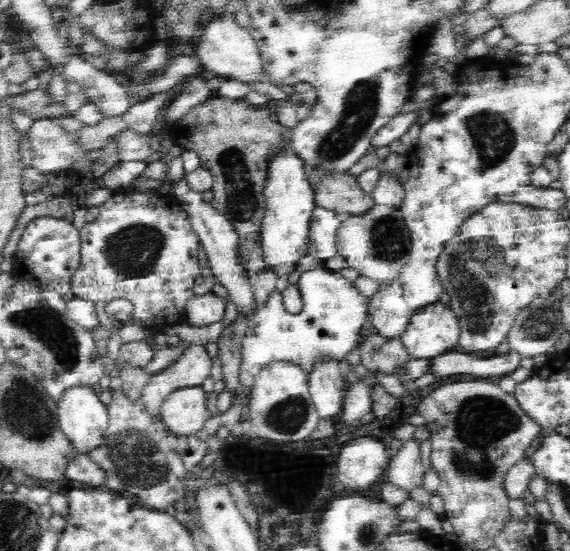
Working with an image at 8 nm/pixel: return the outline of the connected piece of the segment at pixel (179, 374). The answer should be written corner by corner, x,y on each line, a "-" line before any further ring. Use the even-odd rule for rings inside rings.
188,344
176,362
162,373
149,377
140,399
146,414
154,420
162,420
160,410
166,396
186,387
202,386
203,381
211,376
212,359
205,345

